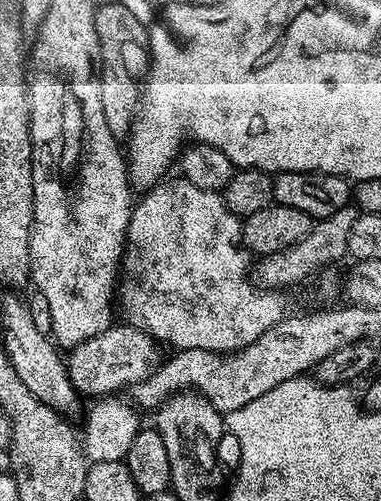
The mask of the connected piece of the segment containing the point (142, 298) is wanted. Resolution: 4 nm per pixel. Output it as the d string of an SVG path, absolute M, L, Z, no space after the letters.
M166 178L153 188L144 193L143 200L138 199L133 205L131 222L127 226L125 235L125 255L121 257L121 270L119 273L119 283L115 289L115 300L119 305L119 312L125 315L124 323L131 327L137 327L145 331L157 344L166 346L170 344L170 349L182 350L194 348L195 350L207 350L208 352L238 352L241 348L246 348L255 338L259 338L267 330L271 330L276 324L286 319L285 300L280 291L259 288L251 279L251 256L246 252L241 243L242 221L239 217L225 205L224 195L211 190L199 190L199 186L191 186L183 178Z

